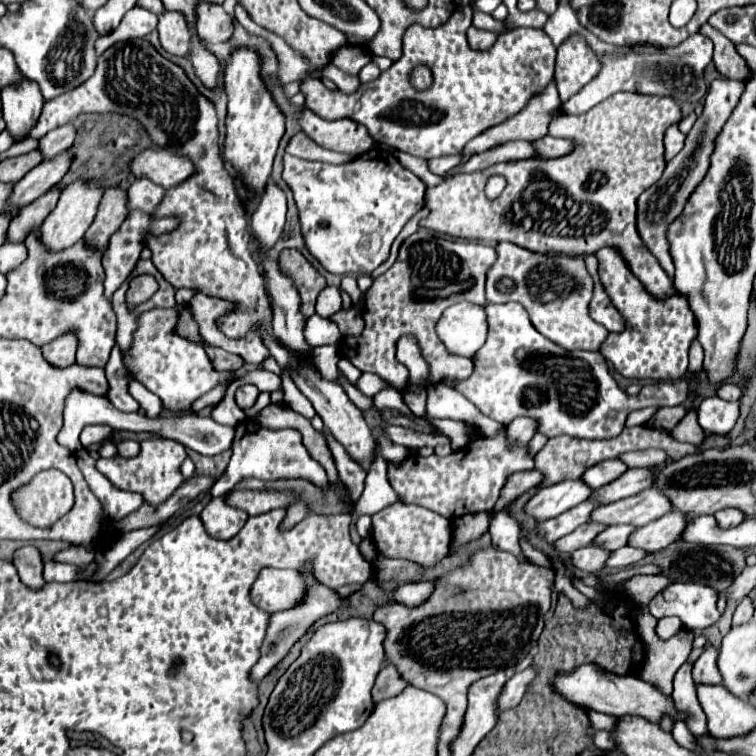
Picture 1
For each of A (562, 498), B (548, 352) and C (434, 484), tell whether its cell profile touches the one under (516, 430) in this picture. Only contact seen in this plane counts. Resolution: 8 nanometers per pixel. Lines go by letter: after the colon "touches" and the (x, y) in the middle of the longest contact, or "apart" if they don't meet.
A: apart
B: touches (526, 416)
C: touches (511, 441)

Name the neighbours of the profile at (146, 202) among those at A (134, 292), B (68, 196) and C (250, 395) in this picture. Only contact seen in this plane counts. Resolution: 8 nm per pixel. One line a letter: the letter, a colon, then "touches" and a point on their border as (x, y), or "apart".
A: apart
B: apart
C: apart

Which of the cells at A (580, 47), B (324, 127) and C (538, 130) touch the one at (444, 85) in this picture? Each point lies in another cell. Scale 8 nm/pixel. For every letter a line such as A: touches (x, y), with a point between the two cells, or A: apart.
A: touches (554, 63)
B: touches (343, 118)
C: touches (507, 119)

